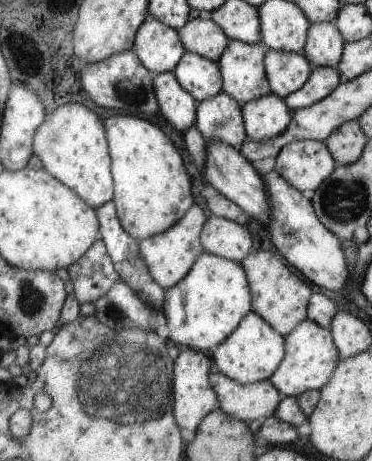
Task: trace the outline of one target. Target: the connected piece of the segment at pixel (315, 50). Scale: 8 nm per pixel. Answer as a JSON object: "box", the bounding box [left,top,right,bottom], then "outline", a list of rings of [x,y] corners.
{"box":[304,21,346,67],"outline":[[[333,21],[311,24],[304,54],[311,66],[336,67],[343,57],[346,39]]]}

